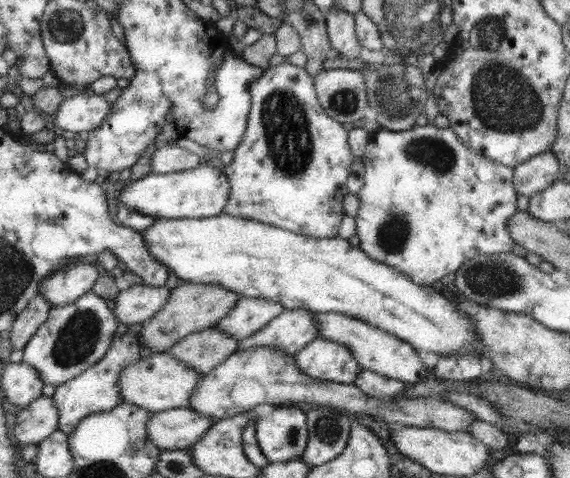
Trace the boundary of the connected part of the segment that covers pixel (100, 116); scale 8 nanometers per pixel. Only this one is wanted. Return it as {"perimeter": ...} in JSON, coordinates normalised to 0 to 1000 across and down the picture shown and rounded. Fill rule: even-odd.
{"perimeter":[[[140,197],[112,205],[93,255],[114,274],[140,278],[170,270],[195,236],[195,215],[181,197]]]}

